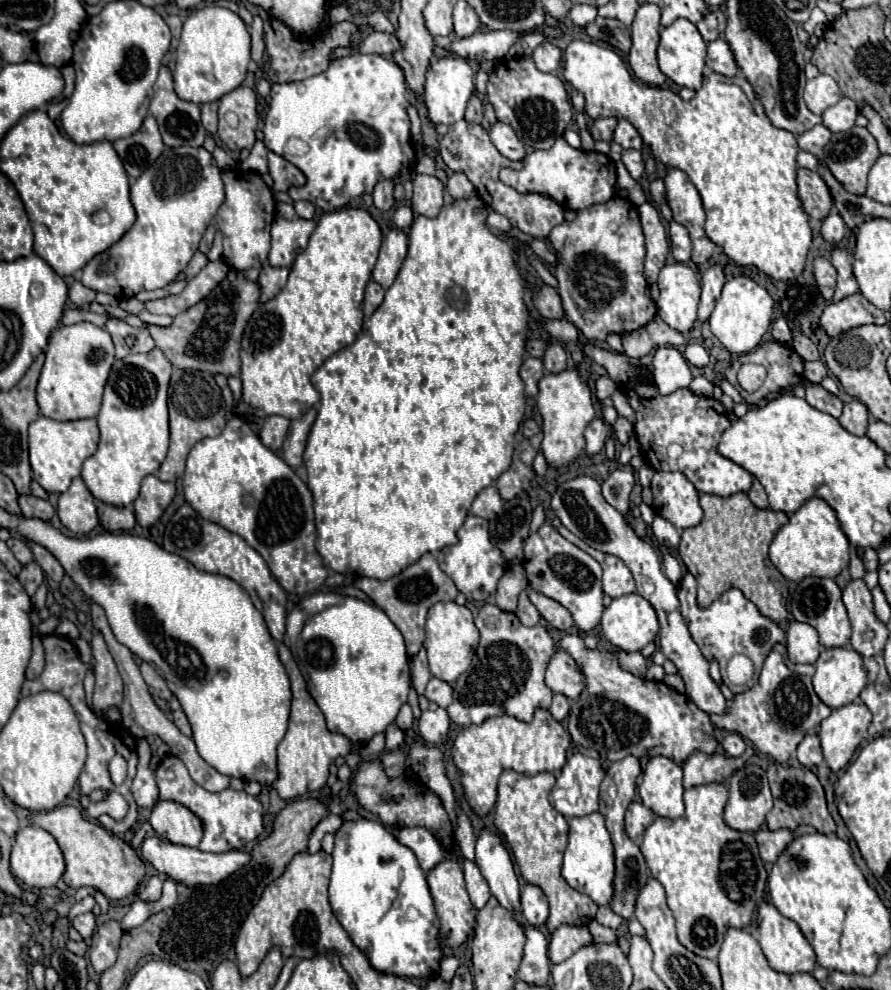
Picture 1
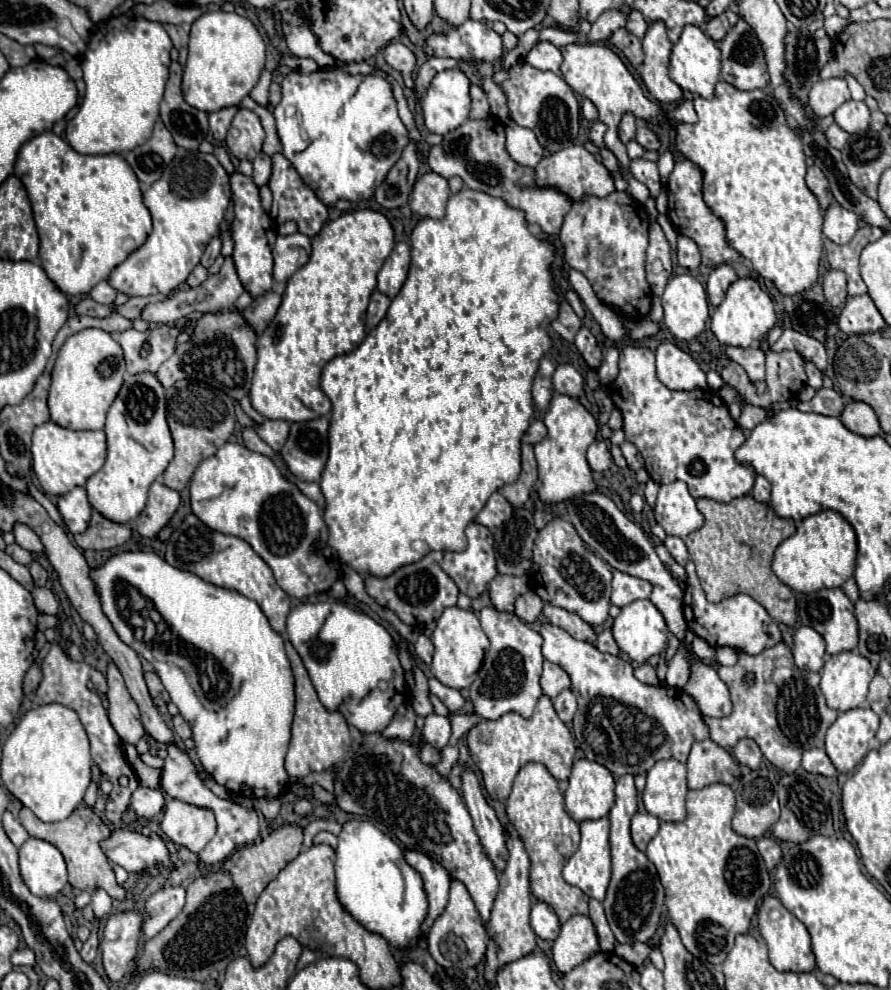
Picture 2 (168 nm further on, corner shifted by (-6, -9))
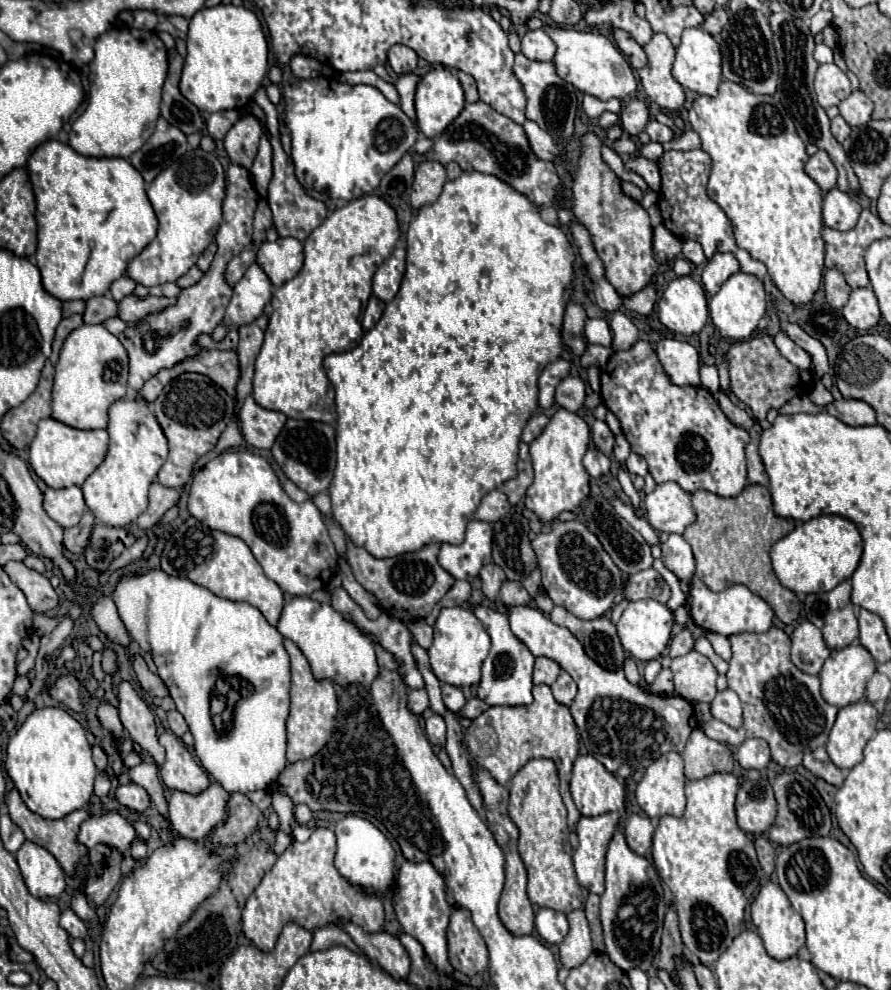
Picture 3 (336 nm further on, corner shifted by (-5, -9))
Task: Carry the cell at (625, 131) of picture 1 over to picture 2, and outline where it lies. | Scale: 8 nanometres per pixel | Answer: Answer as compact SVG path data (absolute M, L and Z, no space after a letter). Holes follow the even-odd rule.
M640 125L640 127L638 127L636 141L638 141L642 147L646 147L648 151L660 147L660 139L658 139L658 135L656 135L652 129L648 129L646 125Z

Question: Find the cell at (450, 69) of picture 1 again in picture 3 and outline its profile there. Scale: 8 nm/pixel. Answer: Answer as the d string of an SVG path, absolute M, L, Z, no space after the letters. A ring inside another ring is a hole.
M431 69L423 75L415 95L417 127L427 137L437 137L461 113L465 95L459 79L449 69Z

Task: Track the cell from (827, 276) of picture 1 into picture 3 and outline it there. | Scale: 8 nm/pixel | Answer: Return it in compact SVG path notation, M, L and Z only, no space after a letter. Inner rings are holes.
M827 269L825 275L823 275L823 285L825 285L827 303L833 309L841 309L847 303L849 293L851 293L851 287L847 285L843 273L837 271L837 269Z

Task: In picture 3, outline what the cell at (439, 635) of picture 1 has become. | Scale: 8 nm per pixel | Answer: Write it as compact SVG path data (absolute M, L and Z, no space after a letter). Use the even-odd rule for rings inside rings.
M451 607L441 609L435 621L435 639L429 647L429 661L431 669L441 683L449 683L455 687L471 687L477 685L481 679L481 663L489 653L491 639L485 633L481 621L473 615L473 611L465 607Z

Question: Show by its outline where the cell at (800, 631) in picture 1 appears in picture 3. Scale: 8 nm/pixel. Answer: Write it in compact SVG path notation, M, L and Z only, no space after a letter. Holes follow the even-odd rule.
M805 621L793 631L791 639L791 661L805 673L817 675L823 667L823 661L829 657L821 631Z

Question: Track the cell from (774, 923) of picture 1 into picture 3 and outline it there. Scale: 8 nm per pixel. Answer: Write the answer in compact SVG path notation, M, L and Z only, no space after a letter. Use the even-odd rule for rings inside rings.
M767 883L761 887L759 895L751 903L751 919L765 943L769 957L773 957L777 961L795 957L799 953L799 949L805 945L805 923L803 923L801 915L791 907L789 899L785 897L785 893L781 891L781 887L777 883Z

